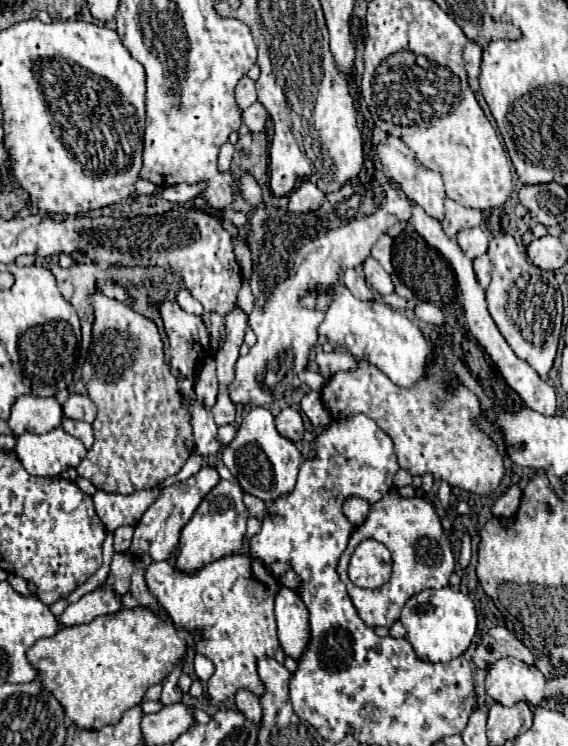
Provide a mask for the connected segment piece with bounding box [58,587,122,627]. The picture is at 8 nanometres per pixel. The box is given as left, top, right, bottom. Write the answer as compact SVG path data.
M94 589L92 593L84 595L80 601L70 603L64 613L60 615L60 623L66 627L80 625L80 623L90 623L96 617L108 615L108 613L118 613L120 611L120 599L116 597L114 591L110 589Z

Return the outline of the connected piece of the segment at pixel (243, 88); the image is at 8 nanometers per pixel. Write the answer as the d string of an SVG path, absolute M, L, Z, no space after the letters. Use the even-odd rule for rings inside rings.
M242 77L236 85L236 103L240 109L248 109L256 101L256 87L250 77Z

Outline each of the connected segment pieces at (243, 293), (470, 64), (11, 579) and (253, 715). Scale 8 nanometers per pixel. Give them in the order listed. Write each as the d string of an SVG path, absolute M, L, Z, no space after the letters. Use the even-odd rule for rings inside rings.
M244 277L244 279L242 279L242 289L238 291L238 301L236 301L236 305L238 305L244 313L250 313L250 311L252 311L252 305L254 305L252 299L254 299L254 297L252 297L252 293L250 293L248 279Z
M468 41L462 57L464 57L464 65L470 77L478 77L480 73L480 55L482 55L482 47L476 41Z
M10 573L8 575L7 581L13 587L14 590L18 591L22 595L32 595L33 597L37 597L36 593L31 593L28 589L28 582L17 575Z
M240 689L240 691L236 691L234 699L236 699L236 707L238 707L248 719L252 719L252 721L258 725L258 723L260 723L260 717L262 717L262 709L260 709L258 697L252 695L252 693L246 691L246 689Z

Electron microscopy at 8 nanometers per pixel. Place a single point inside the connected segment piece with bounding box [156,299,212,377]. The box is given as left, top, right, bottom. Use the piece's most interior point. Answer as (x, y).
(189, 339)

